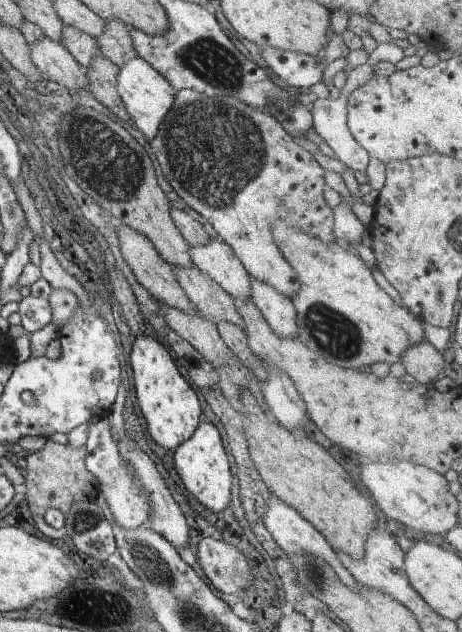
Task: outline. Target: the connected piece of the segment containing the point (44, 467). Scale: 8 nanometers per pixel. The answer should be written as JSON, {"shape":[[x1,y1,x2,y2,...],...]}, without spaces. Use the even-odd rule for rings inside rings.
{"shape":[[47,441,42,450,30,454,27,458,27,484,25,506,29,506,31,514,44,516,49,508,61,510,65,516,71,506,79,500,95,500,100,492,98,478,85,467,86,445,81,447,57,444]]}

